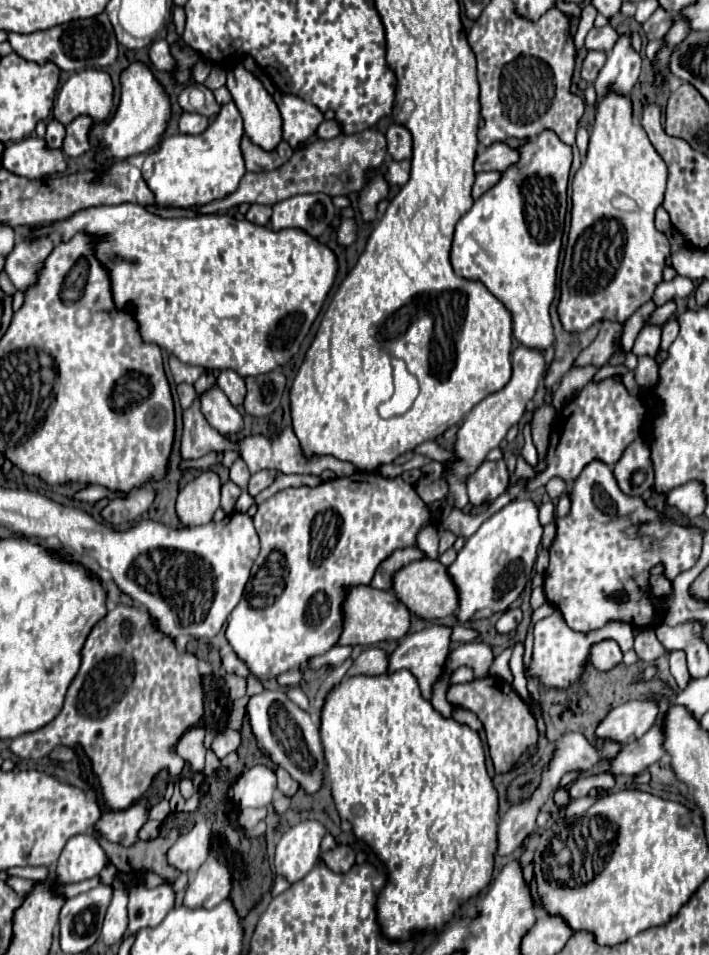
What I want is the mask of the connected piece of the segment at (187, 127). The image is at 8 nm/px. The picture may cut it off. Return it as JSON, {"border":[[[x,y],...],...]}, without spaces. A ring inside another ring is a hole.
{"border":[[[184,111],[180,117],[180,133],[190,133],[190,135],[198,135],[208,127],[208,117],[200,115],[200,113],[188,113]]]}

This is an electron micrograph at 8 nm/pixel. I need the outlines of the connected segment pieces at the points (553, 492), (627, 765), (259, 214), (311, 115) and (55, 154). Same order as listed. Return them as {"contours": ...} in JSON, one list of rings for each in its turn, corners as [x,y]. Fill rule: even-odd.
{"contours":[[[[558,477],[552,478],[545,486],[546,492],[551,499],[556,499],[567,492],[566,484]]],[[[658,719],[658,723],[644,737],[636,739],[634,743],[624,745],[618,759],[610,761],[612,773],[622,773],[622,775],[632,775],[634,777],[640,771],[644,771],[648,765],[660,761],[660,757],[664,753],[666,753],[664,731],[662,731],[662,723]]],[[[252,205],[248,209],[248,213],[246,213],[246,219],[250,223],[256,223],[256,225],[268,225],[270,215],[272,215],[272,207],[268,207],[268,205]]],[[[276,93],[276,105],[282,113],[282,139],[292,147],[298,149],[306,143],[324,121],[322,111],[308,101],[302,101],[296,95]]],[[[28,137],[6,145],[2,153],[2,167],[20,177],[40,179],[50,173],[64,171],[66,161],[62,151],[48,149],[44,139]]]]}

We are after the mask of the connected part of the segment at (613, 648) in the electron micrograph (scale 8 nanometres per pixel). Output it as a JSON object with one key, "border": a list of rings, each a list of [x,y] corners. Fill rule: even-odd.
{"border":[[[606,639],[606,641],[594,645],[594,651],[592,651],[594,669],[612,671],[620,663],[622,663],[622,651],[620,651],[618,643],[614,643],[612,639]]]}

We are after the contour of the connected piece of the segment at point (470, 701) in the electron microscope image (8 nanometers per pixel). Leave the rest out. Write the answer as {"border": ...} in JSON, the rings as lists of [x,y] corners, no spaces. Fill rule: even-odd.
{"border":[[[488,675],[488,677],[474,679],[470,683],[452,685],[448,689],[448,699],[452,705],[474,711],[480,717],[480,721],[484,723],[490,757],[492,757],[496,775],[508,773],[514,767],[514,763],[526,753],[526,749],[536,745],[536,741],[538,741],[538,729],[536,729],[536,721],[534,721],[530,707],[518,697],[518,693],[512,689],[512,685],[500,677]]]}

